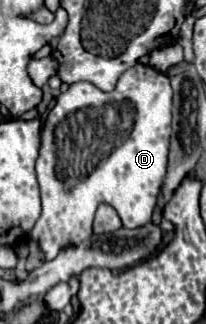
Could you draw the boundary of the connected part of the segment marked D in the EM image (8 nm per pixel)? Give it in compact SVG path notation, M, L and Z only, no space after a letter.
M135 64L125 70L117 88L109 94L91 82L75 82L57 98L57 104L47 112L41 134L37 180L41 186L43 212L31 230L31 240L41 246L47 260L53 260L61 248L67 248L75 240L81 242L93 234L93 216L101 202L115 204L123 228L141 228L151 220L169 164L171 106L173 90L168 75L147 64Z

